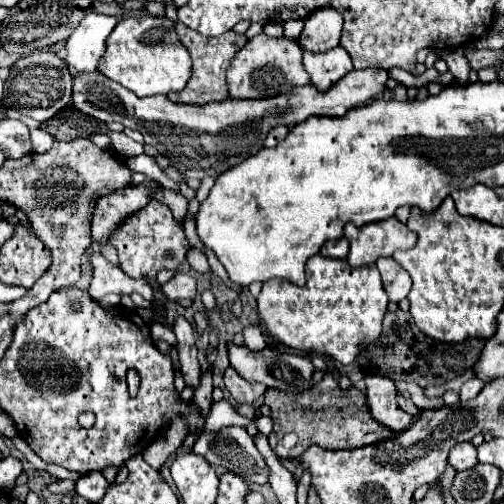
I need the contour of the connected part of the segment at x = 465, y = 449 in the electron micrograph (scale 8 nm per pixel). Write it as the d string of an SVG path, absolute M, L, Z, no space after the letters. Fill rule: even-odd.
M457 443L449 453L449 465L457 471L465 471L477 465L475 445L473 443Z

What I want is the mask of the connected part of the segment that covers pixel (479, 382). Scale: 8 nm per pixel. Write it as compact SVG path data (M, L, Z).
M471 377L469 381L465 381L463 387L461 387L461 393L459 393L461 401L467 403L469 399L477 397L477 393L483 389L483 385L485 385L485 383L483 383L483 379L479 379L479 377Z

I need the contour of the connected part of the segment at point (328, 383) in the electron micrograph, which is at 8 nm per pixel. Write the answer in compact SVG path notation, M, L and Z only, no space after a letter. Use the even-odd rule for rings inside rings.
M325 373L321 383L303 393L267 389L265 405L271 407L271 417L275 421L273 433L269 435L269 445L279 457L287 459L297 459L311 445L319 445L323 449L357 449L395 435L393 429L375 423L367 409L365 393L357 387L341 391L333 373Z

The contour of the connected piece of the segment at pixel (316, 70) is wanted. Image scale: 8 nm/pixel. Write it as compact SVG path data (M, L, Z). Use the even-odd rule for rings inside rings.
M341 45L327 51L327 53L321 53L321 55L313 55L313 53L305 51L303 65L311 77L311 83L321 93L327 91L335 81L339 81L341 77L345 77L353 69L351 57L347 57L347 51Z

